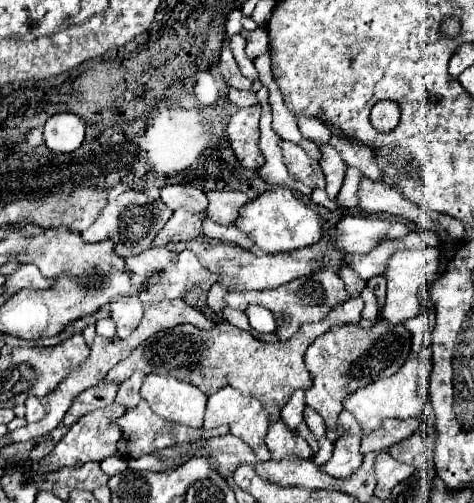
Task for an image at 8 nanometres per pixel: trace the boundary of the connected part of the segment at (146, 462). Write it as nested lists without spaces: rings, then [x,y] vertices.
[[[146,455],[146,457],[138,457],[138,459],[126,457],[126,465],[128,465],[128,469],[136,469],[136,471],[168,471],[168,469],[176,467],[176,465],[158,461],[154,455]]]

